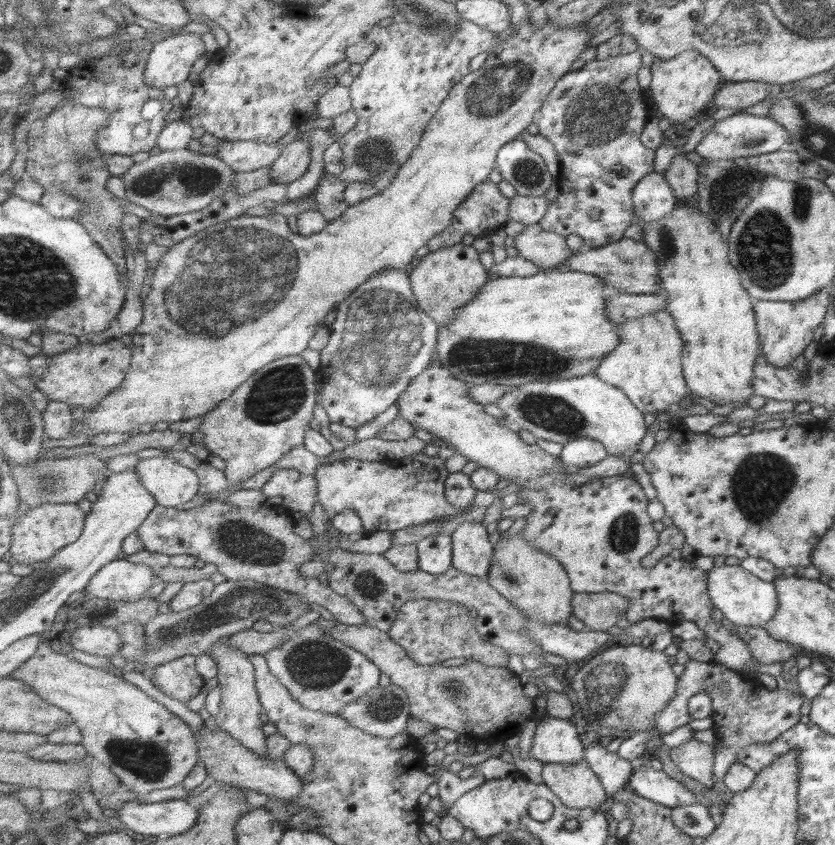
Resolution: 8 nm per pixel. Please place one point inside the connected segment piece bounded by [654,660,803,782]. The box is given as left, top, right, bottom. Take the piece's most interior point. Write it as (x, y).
(743, 712)

